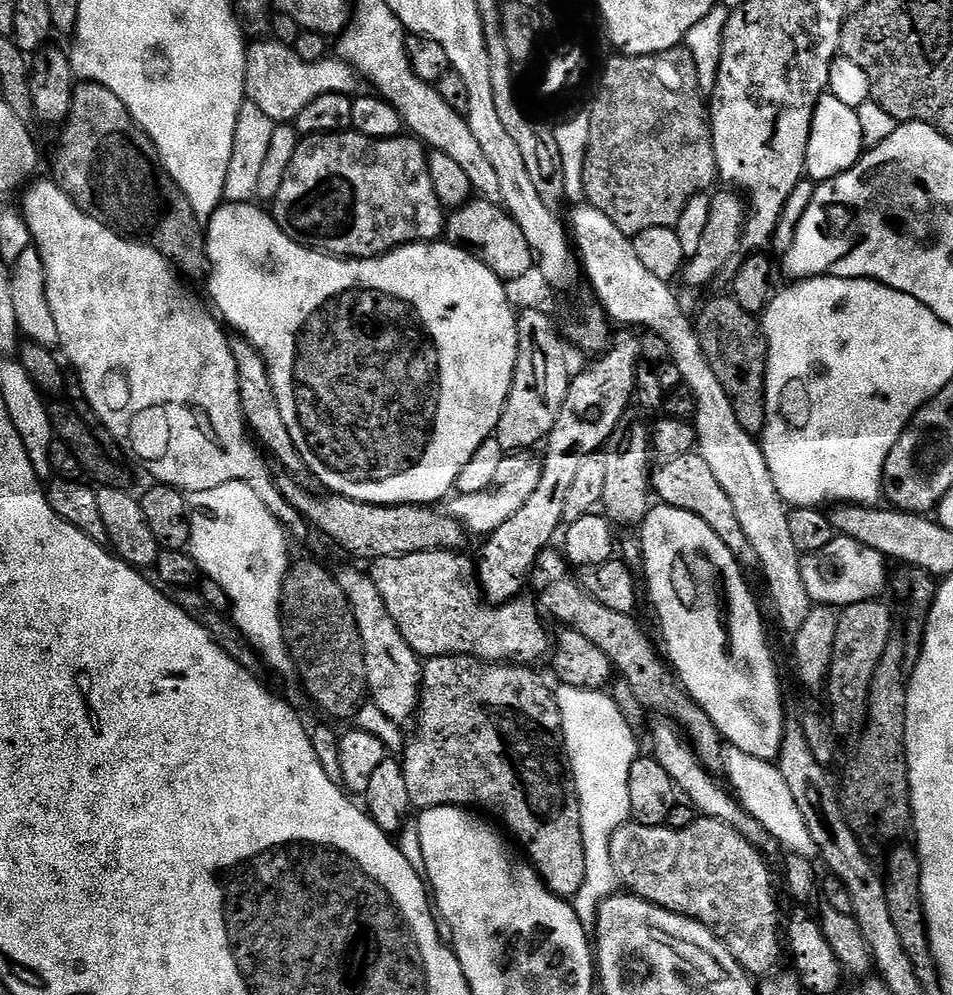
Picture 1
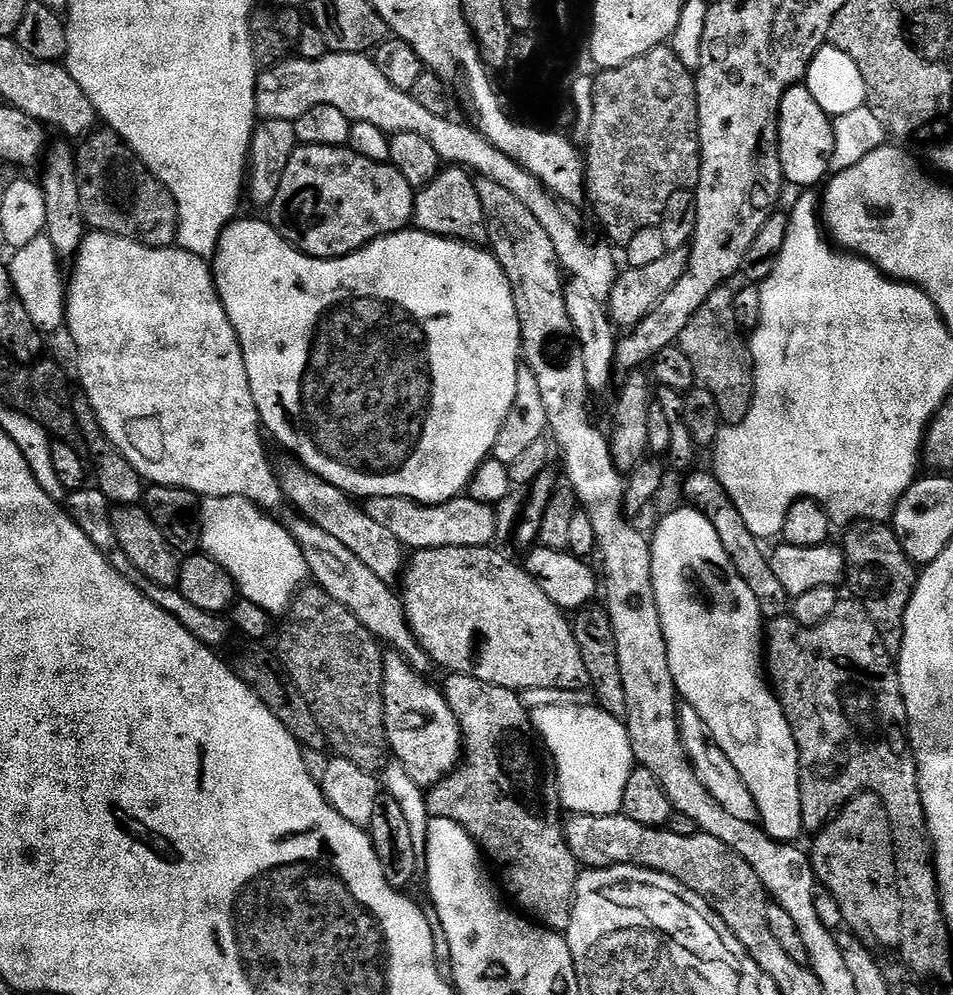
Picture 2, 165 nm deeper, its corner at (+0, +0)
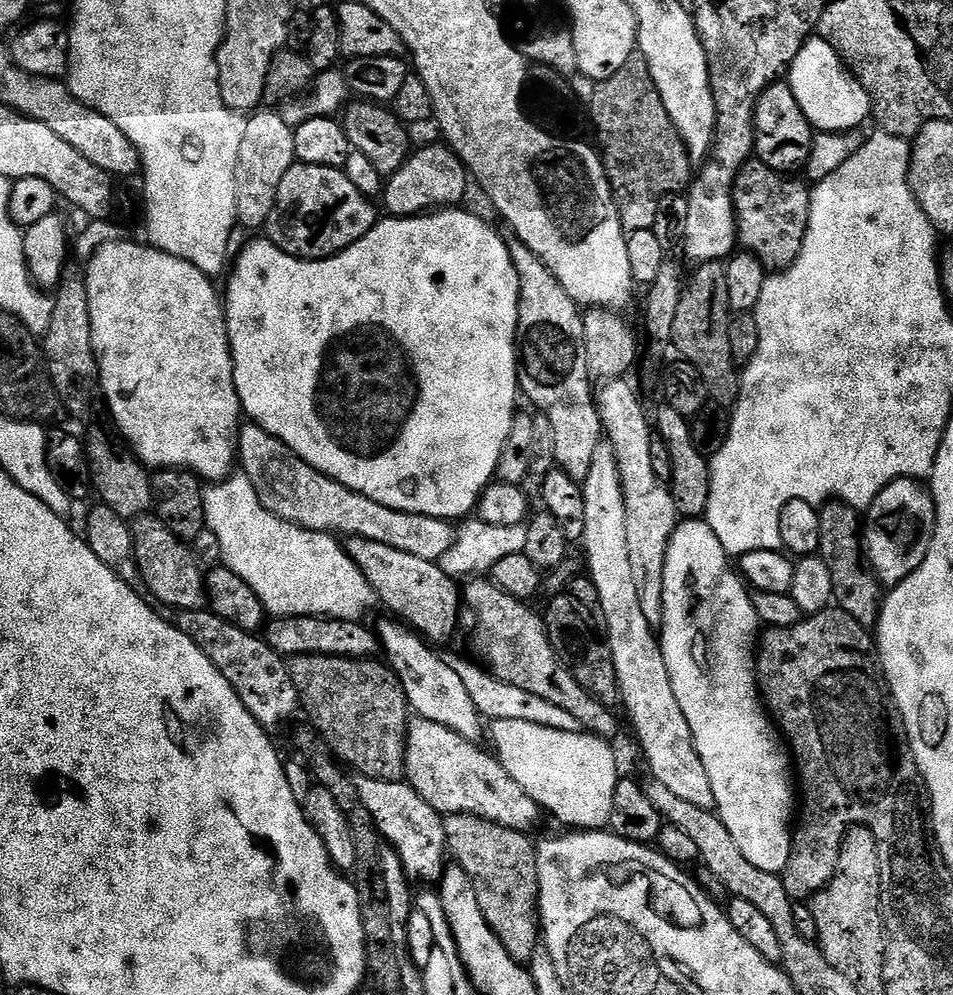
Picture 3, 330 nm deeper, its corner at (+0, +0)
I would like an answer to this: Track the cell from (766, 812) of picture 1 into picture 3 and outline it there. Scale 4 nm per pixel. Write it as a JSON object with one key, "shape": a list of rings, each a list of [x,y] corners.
{"shape":[[[601,442],[598,450],[594,450],[594,462],[590,462],[582,487],[586,498],[586,530],[582,541],[584,552],[588,555],[586,572],[598,590],[606,639],[620,683],[622,708],[632,719],[636,740],[652,771],[651,779],[662,782],[666,790],[685,802],[715,809],[710,778],[706,778],[706,766],[702,766],[702,758],[698,758],[698,750],[690,734],[690,722],[686,722],[686,714],[682,714],[682,706],[678,706],[678,698],[674,698],[674,686],[670,686],[670,674],[666,674],[666,662],[662,658],[657,633],[650,622],[646,622],[646,614],[642,614],[642,606],[638,602],[638,590],[630,571],[630,553],[626,547],[626,506],[622,482],[611,444]]]}

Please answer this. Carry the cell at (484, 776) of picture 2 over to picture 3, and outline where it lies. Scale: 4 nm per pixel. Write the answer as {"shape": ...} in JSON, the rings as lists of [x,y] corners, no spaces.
{"shape":[[[459,812],[456,816],[445,819],[444,829],[448,839],[449,853],[454,857],[455,863],[474,882],[474,890],[478,898],[478,906],[486,918],[486,922],[494,930],[496,937],[506,946],[508,953],[521,962],[531,961],[542,944],[542,929],[538,915],[540,902],[540,887],[538,886],[538,866],[536,865],[536,844],[528,841],[529,837],[523,832],[515,832],[503,828],[480,816],[471,816]]]}

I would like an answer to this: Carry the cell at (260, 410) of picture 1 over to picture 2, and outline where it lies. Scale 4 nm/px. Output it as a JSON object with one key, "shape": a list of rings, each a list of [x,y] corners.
{"shape":[[[291,462],[283,469],[279,469],[280,485],[284,491],[284,499],[289,505],[293,504],[295,511],[306,517],[314,526],[322,526],[326,534],[338,538],[346,550],[360,559],[371,572],[382,582],[395,585],[401,579],[406,567],[406,549],[398,538],[394,538],[391,530],[386,526],[374,522],[370,514],[364,512],[363,507],[348,493],[340,488],[335,488],[330,482],[326,482],[318,474],[314,474],[309,468],[299,462]]]}

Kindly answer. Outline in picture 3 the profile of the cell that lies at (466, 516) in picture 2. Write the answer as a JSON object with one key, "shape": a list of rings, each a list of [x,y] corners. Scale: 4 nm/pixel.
{"shape":[[[251,422],[240,429],[238,464],[242,475],[253,483],[266,510],[311,531],[339,534],[344,538],[370,538],[374,542],[386,542],[386,546],[398,546],[398,550],[406,550],[406,554],[437,562],[444,557],[444,551],[457,534],[457,529],[447,520],[390,510],[390,506],[382,506],[334,482],[298,458],[298,454],[274,438],[274,434],[266,434],[266,430]]]}

